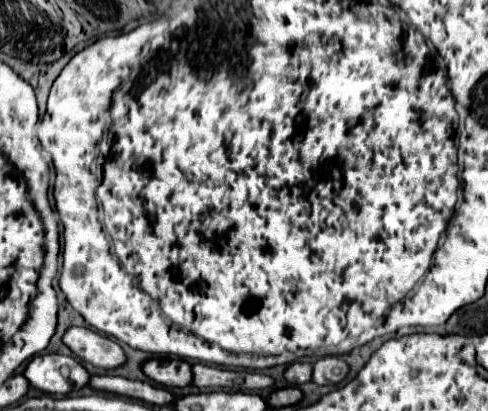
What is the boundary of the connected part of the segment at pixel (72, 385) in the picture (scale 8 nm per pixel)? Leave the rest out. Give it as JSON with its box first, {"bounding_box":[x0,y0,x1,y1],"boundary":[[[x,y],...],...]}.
{"bounding_box":[23,354,89,394],"boundary":[[[43,354],[35,356],[23,376],[31,388],[47,394],[71,394],[89,382],[89,372],[71,356],[61,354]]]}

